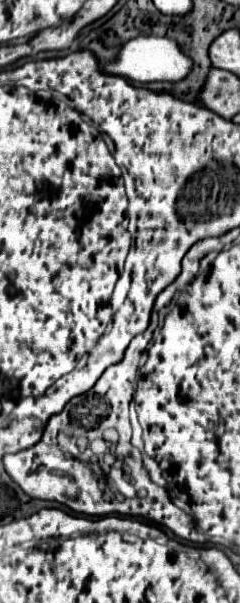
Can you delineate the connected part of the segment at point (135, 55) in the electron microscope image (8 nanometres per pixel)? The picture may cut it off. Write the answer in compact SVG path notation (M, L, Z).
M138 36L138 38L128 40L122 46L116 62L106 66L110 74L120 74L136 82L154 82L154 80L178 82L190 72L190 68L192 68L192 60L180 52L178 44L170 38L160 38L160 36Z

